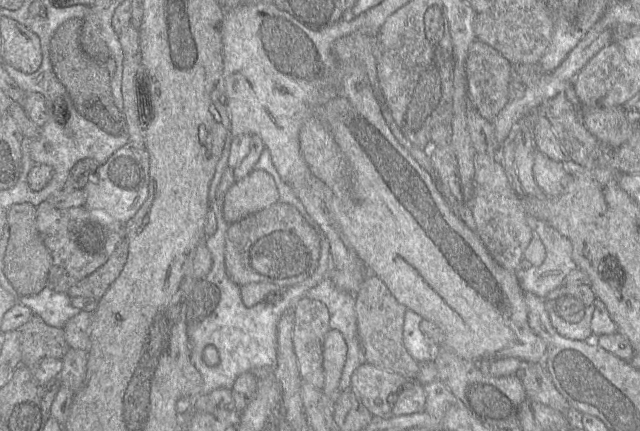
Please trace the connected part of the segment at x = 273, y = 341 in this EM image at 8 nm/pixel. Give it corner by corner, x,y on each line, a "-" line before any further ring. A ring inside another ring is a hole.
223,217
217,218
215,232
204,240
204,244
211,254
211,268
204,278
197,280
193,284
187,298
182,301
184,305
187,333
191,345
191,361
201,375
202,394
208,394
218,388
231,389
238,376
242,373
252,372
256,374
257,379
260,379
274,369
277,351
277,325
280,318
287,310
293,309
301,298
306,297
306,293
311,288
325,279
328,272
333,267
328,240
314,221
308,224
314,229
321,243
320,258
315,272
302,283
285,287
282,293
279,293
274,300
263,300
252,307
247,307
241,299
240,285
234,283
229,278
225,268
225,235
229,223
226,222
-
207,346
212,346
216,349
218,361
212,359
211,353
206,355
205,348

